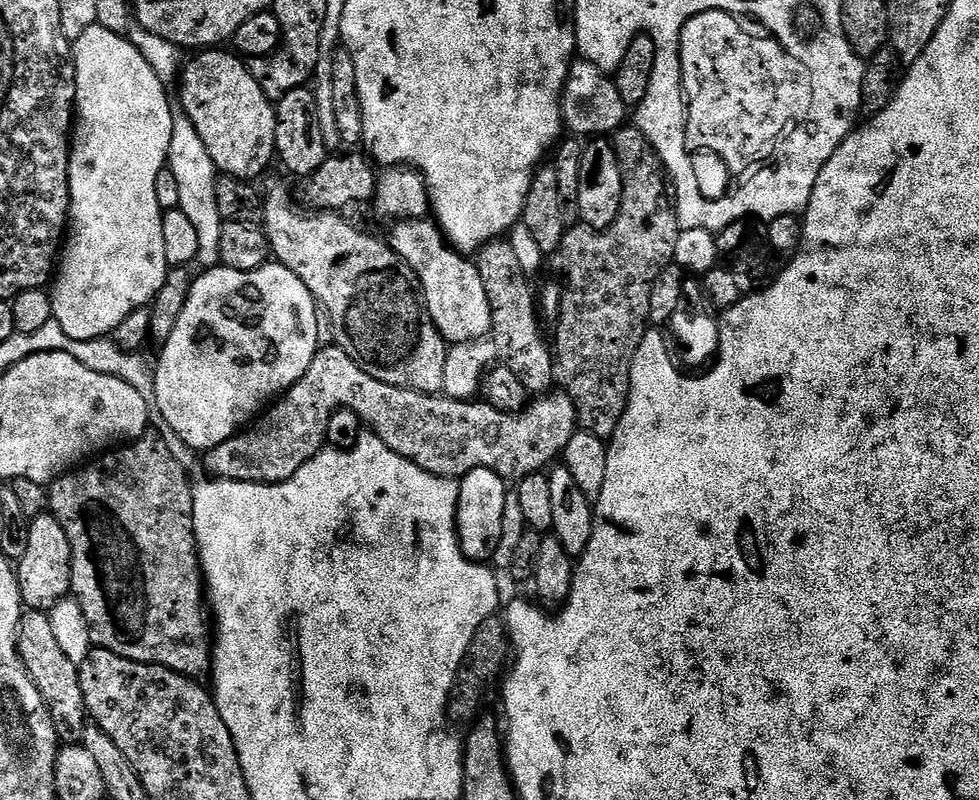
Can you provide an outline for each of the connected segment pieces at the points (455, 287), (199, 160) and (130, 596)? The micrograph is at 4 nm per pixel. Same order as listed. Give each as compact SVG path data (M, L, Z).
M404 218L393 224L396 225L392 228L390 247L418 274L430 318L445 342L453 345L485 339L492 331L492 311L486 286L482 286L482 274L475 263L448 243L435 219Z
M183 110L173 111L172 137L166 167L174 174L178 181L178 202L182 214L190 218L194 231L198 233L197 263L201 269L215 268L220 264L218 238L222 238L224 219L218 214L218 190L216 182L218 170L214 166L214 158L210 158L210 150L206 150L206 142L198 135L194 122Z
M149 430L136 440L117 447L115 450L109 450L99 458L93 459L75 470L69 470L57 480L53 480L48 488L48 512L54 518L58 518L62 530L66 530L66 538L70 538L70 550L72 551L71 595L82 606L82 614L86 614L86 622L93 645L110 650L127 660L143 664L157 664L183 676L204 678L212 670L214 632L210 627L210 612L206 607L204 573L200 570L200 554L196 547L193 487L193 481L188 481L188 472L180 465L179 458L172 453L171 446L155 430Z

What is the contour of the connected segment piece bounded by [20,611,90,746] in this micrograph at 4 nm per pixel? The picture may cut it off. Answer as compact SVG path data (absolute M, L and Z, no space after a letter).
M29 611L20 622L20 657L56 724L56 739L61 745L83 744L86 730L90 727L86 702L82 698L80 669L58 646L54 626L50 626L48 612Z

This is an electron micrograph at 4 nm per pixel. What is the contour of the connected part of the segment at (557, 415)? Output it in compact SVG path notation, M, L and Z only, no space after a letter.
M324 346L317 351L315 358L312 359L310 366L306 370L306 374L302 374L302 378L299 382L292 388L289 388L283 396L279 397L279 399L277 399L275 403L273 403L271 407L259 417L258 423L255 426L252 426L257 426L257 428L249 427L247 430L241 431L235 436L231 436L231 438L226 442L222 442L216 448L207 449L205 456L208 457L205 458L204 464L210 471L212 471L211 475L213 477L221 480L237 480L238 482L250 482L251 484L281 484L282 482L289 480L294 474L298 474L298 470L302 470L302 466L306 466L306 462L310 462L310 458L314 458L324 447L326 447L328 444L330 418L340 408L348 408L350 411L358 413L365 425L371 429L375 436L382 438L382 442L386 442L386 446L390 446L390 450L394 450L394 454L402 454L402 458L414 462L414 466L422 466L422 470L426 470L430 474L438 474L447 480L459 481L466 474L470 474L474 470L478 470L479 468L489 468L500 475L505 482L518 482L522 478L526 478L535 472L544 472L545 469L553 463L551 460L554 459L555 456L556 459L563 457L566 445L570 443L570 438L574 438L574 434L578 430L578 417L576 415L574 402L568 397L567 392L563 390L556 391L533 399L523 412L503 412L494 406L490 406L487 402L481 402L476 398L471 400L455 400L454 398L450 398L443 394L415 392L413 388L395 388L386 382L378 382L378 378L366 374L366 370L362 370L362 366L357 360L350 358L350 354L346 354L346 350L342 350L335 346Z

